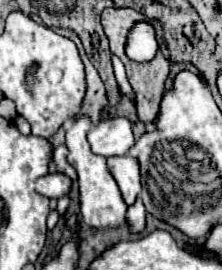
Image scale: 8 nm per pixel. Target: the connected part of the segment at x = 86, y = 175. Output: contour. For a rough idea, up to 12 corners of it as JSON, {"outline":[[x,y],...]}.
{"outline":[[88,117],[66,123],[68,163],[78,173],[86,225],[126,223],[120,189],[86,141]]}

